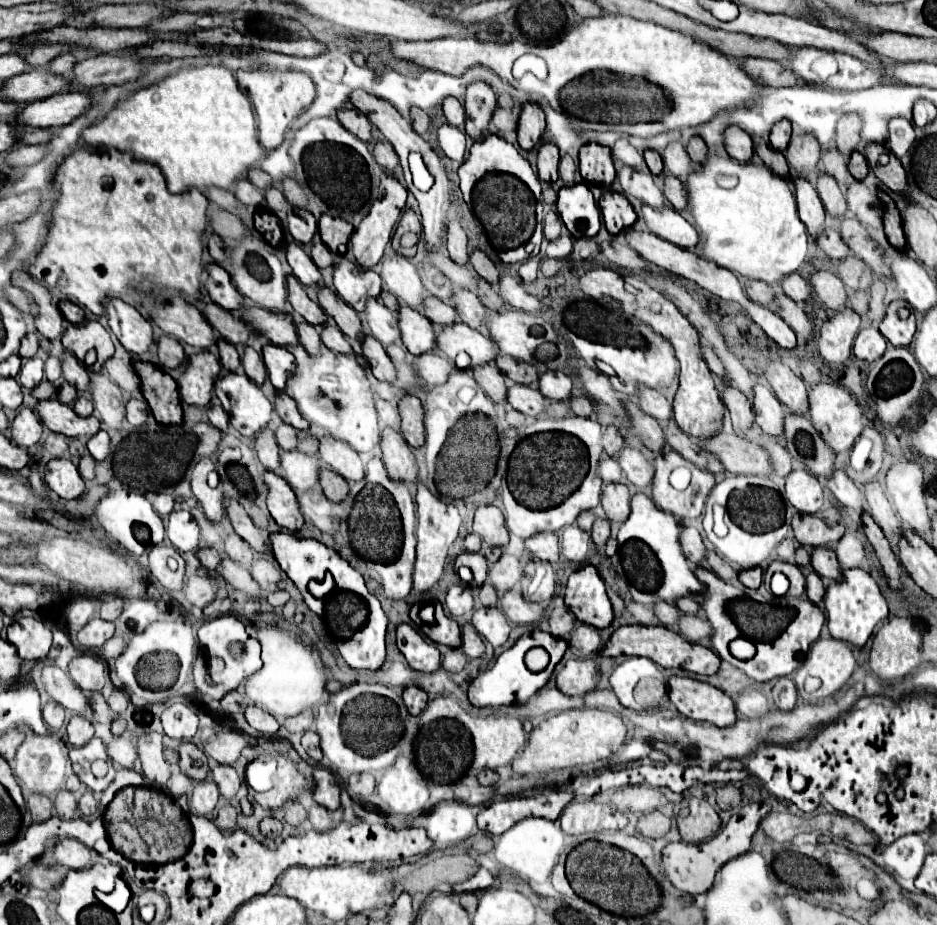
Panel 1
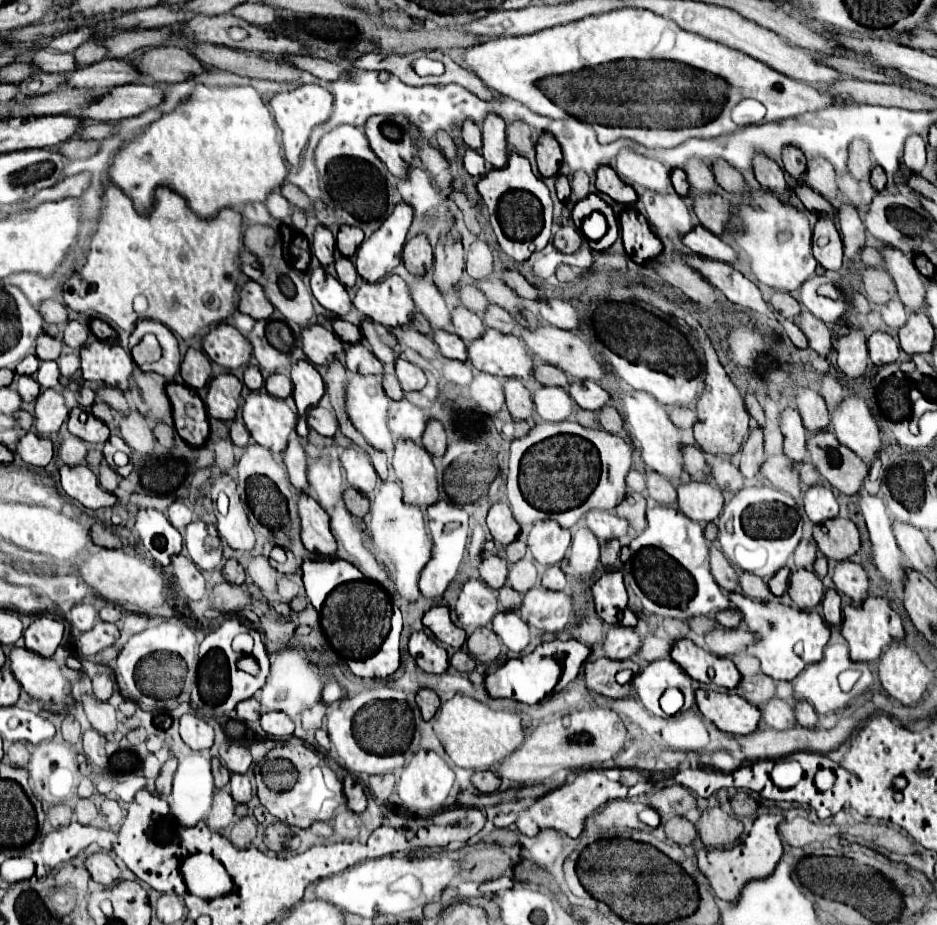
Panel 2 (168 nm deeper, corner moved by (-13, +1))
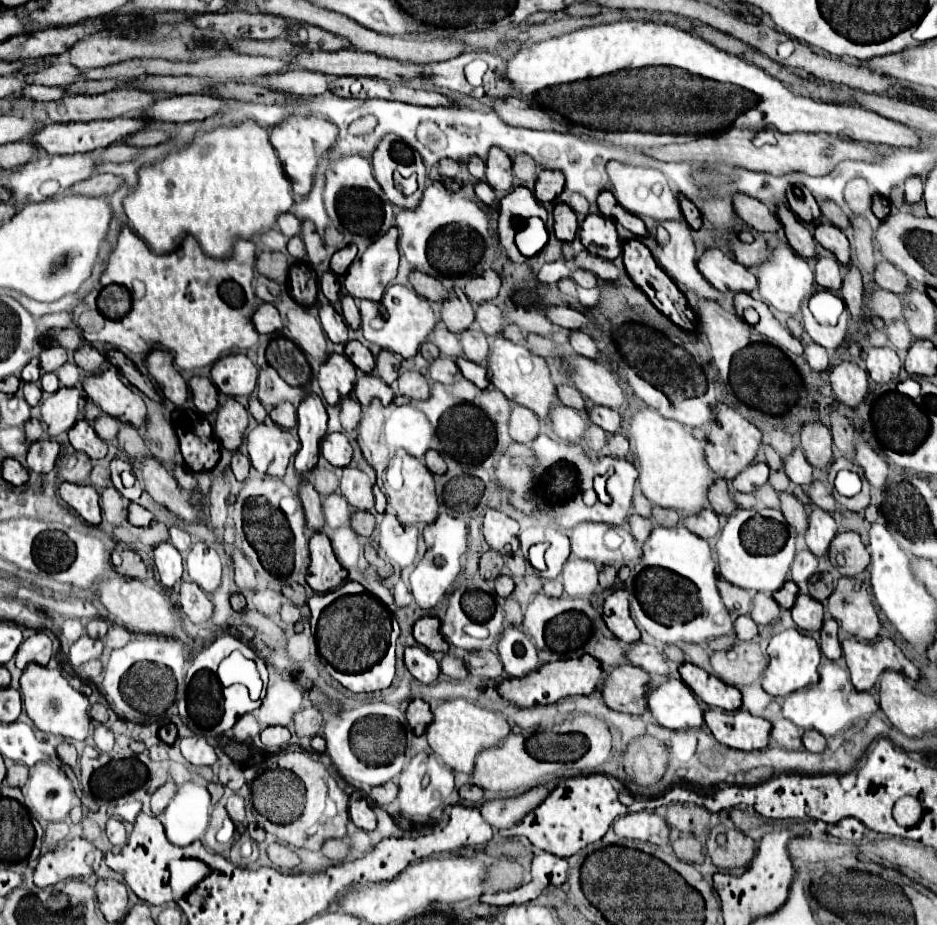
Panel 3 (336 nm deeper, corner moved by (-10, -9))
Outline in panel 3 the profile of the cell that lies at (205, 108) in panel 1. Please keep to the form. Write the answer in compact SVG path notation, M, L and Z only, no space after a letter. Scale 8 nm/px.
M245 119L243 123L235 123L229 127L197 131L189 145L165 155L153 165L141 167L137 187L123 199L123 207L131 221L131 227L143 241L151 245L151 249L155 249L157 253L177 249L183 237L189 233L199 241L209 257L227 257L233 249L235 237L251 239L253 235L271 229L277 215L289 211L291 205L291 183L285 177L273 145L269 143L269 131L253 119Z

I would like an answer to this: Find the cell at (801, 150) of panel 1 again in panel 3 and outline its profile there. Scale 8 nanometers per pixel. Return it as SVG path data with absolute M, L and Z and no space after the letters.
M821 201L819 205L821 205L821 215L823 215L829 223L837 225L839 229L849 227L849 217L847 217L833 201Z

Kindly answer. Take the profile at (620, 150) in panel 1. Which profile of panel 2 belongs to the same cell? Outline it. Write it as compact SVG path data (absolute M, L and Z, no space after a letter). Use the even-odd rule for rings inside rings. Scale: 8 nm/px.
M624 147L618 151L616 157L616 173L618 177L632 187L654 189L656 193L668 193L670 191L670 171L658 161L644 155L634 153L630 147ZM620 159L620 165L618 165Z

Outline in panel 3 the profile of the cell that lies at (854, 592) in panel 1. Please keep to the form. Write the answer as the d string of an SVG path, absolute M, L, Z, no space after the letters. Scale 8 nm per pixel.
M889 637L877 639L877 643L845 639L841 645L851 673L851 683L859 691L873 689L879 681L879 675L887 669L901 671L911 679L919 679L919 669Z

